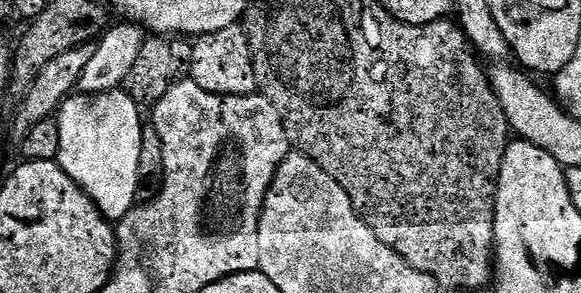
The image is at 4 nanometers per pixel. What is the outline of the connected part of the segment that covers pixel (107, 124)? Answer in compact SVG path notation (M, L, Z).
M115 90L93 94L71 94L62 101L62 106L56 113L60 126L60 154L56 163L66 171L68 178L72 178L72 182L82 187L83 192L111 222L123 220L136 204L134 199L138 185L136 166L140 166L140 138L144 123L144 117L138 112L141 112L140 105L125 90Z

